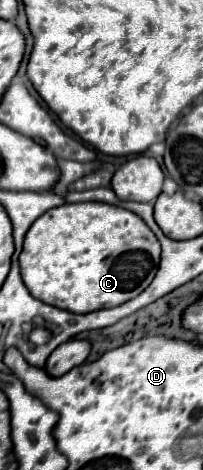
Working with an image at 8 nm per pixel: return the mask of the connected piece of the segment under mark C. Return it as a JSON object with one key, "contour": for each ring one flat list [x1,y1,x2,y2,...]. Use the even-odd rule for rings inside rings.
{"contour":[[76,202,48,210,30,226,20,252,22,282,30,294,74,314,132,300,150,286,158,262,160,242,144,220,106,202]]}

